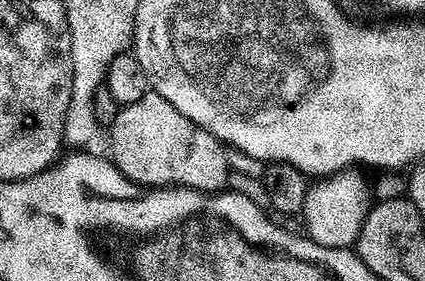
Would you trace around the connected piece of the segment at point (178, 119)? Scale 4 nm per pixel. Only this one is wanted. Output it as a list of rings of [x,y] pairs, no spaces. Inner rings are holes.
[[[156,93],[145,94],[136,100],[136,104],[128,104],[119,109],[113,126],[109,127],[110,142],[114,145],[112,161],[120,173],[128,180],[147,188],[185,188],[203,192],[222,192],[227,189],[227,182],[232,173],[227,147],[212,136],[202,126],[196,125],[184,112],[176,112],[164,96]]]

